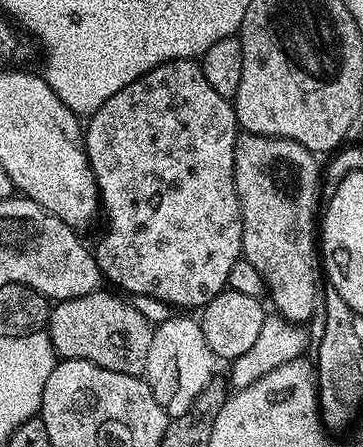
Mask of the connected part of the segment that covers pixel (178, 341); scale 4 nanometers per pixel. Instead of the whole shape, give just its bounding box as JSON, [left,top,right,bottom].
[144,315,216,418]

